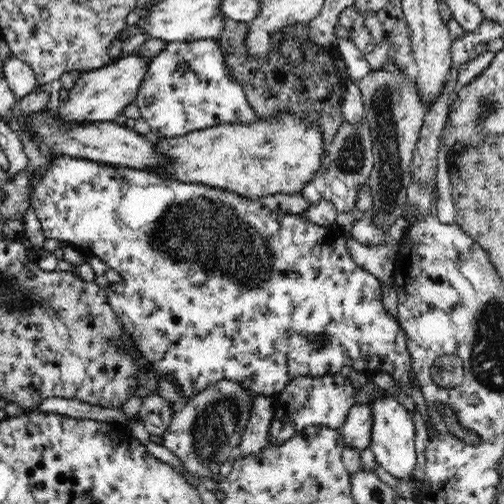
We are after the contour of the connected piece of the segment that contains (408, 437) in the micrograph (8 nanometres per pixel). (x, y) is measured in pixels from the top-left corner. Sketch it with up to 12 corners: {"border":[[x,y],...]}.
{"border":[[388,395],[372,400],[377,464],[413,479],[412,413]]}

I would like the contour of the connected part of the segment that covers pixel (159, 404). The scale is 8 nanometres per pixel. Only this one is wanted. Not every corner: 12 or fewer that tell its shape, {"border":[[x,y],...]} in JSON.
{"border":[[147,395],[136,416],[153,439],[170,426],[174,409],[161,395]]}

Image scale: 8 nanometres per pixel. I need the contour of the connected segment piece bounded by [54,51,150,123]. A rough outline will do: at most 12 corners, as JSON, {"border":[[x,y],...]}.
{"border":[[135,51],[81,73],[60,123],[114,121],[135,102],[149,58]]}

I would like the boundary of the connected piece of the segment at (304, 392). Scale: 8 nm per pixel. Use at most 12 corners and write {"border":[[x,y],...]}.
{"border":[[340,373],[298,377],[273,398],[268,445],[316,425],[340,429],[355,405]]}

